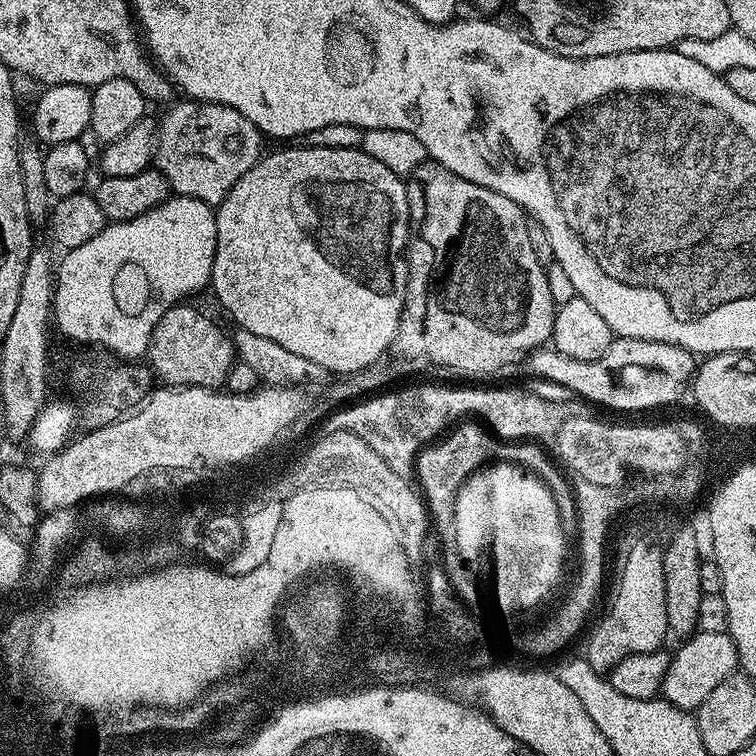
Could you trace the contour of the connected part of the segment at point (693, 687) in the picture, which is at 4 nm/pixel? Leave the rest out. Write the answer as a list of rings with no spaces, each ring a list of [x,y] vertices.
[[[700,630],[685,639],[680,646],[676,654],[674,652],[669,659],[667,673],[661,684],[661,693],[663,699],[669,704],[673,704],[676,708],[680,708],[684,711],[692,712],[700,708],[702,702],[710,696],[711,691],[722,682],[723,678],[728,677],[729,674],[739,667],[739,656],[737,654],[736,643],[726,632],[716,633],[703,632]]]

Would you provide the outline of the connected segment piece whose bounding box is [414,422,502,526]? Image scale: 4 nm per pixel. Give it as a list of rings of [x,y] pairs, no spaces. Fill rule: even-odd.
[[[462,422],[451,429],[452,434],[446,438],[443,437],[430,445],[422,448],[417,453],[416,467],[414,474],[418,483],[425,507],[428,508],[431,517],[442,523],[444,526],[449,525],[453,516],[454,502],[456,501],[456,492],[461,485],[469,479],[480,467],[485,467],[488,463],[499,459],[502,452],[501,446],[498,444],[499,439],[487,428],[478,422]]]

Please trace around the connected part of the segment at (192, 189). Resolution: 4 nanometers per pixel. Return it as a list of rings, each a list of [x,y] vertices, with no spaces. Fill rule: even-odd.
[[[181,99],[181,104],[173,103],[164,117],[159,117],[156,129],[156,150],[154,164],[159,172],[168,179],[171,191],[177,196],[198,198],[201,204],[219,206],[226,194],[246,174],[246,170],[254,167],[262,155],[260,140],[262,133],[238,110],[225,104],[206,104],[202,100]]]

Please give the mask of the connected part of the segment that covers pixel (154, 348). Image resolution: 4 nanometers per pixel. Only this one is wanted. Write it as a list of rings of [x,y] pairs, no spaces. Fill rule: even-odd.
[[[181,302],[168,308],[166,314],[158,318],[158,326],[154,326],[148,343],[147,363],[159,379],[160,376],[164,379],[161,381],[165,385],[219,389],[234,363],[234,345],[210,317],[186,305]]]

